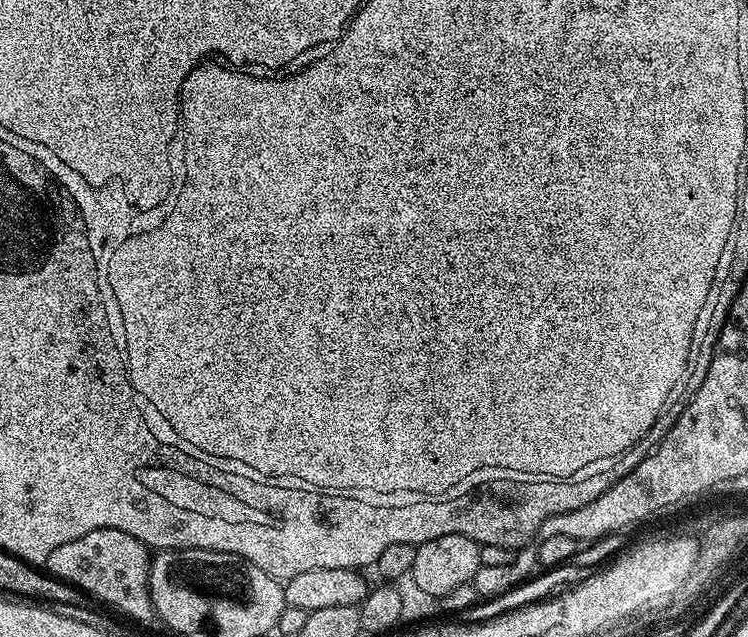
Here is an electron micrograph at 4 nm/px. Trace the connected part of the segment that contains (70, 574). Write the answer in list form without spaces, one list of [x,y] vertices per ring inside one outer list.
[[[90,530],[90,534],[82,534],[82,538],[74,538],[74,542],[66,542],[66,546],[58,546],[50,554],[46,571],[48,575],[64,581],[65,584],[79,588],[93,601],[101,600],[112,608],[117,608],[124,616],[132,620],[153,619],[154,609],[150,590],[148,589],[148,572],[152,569],[150,549],[148,545],[138,542],[130,534],[122,534],[122,530]]]

